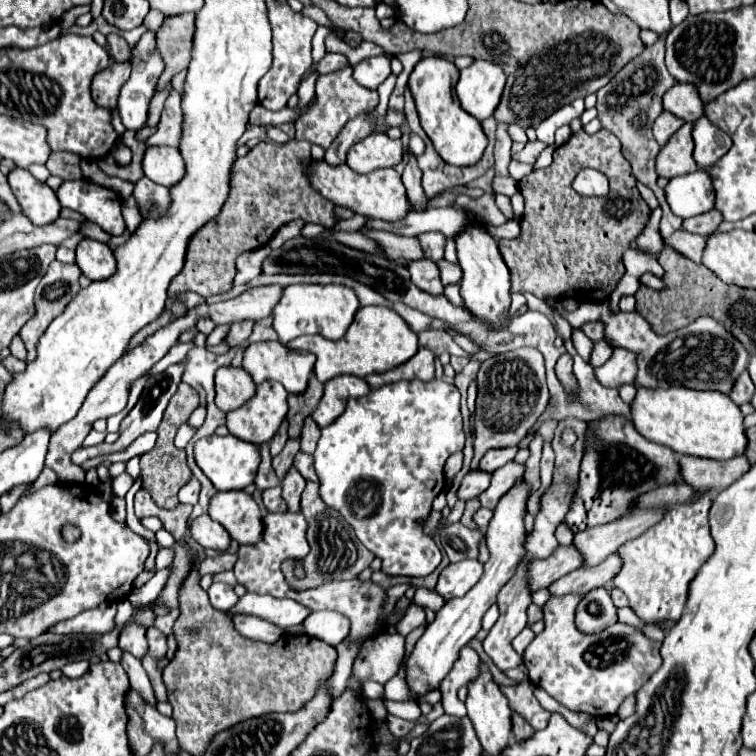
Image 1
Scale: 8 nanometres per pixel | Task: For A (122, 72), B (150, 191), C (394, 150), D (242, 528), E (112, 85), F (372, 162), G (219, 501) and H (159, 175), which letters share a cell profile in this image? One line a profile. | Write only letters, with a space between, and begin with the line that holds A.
A E
B
C F
D G
H

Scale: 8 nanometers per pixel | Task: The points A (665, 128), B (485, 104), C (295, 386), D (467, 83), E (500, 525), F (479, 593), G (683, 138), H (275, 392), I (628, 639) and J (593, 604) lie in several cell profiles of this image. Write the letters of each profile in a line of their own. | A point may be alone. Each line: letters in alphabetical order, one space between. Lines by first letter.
A
B D
C
E F
G
H
I
J

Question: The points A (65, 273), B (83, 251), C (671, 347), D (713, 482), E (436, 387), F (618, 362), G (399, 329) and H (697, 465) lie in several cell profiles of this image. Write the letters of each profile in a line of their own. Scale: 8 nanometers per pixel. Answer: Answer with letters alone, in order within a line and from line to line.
A
B
C
D H
E
F
G

